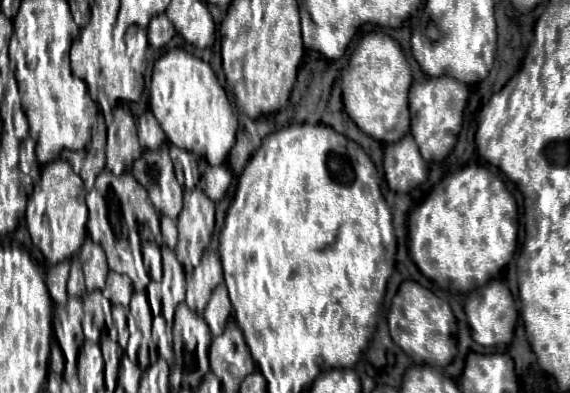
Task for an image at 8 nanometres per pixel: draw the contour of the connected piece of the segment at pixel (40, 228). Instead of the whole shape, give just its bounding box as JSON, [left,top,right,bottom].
[25,160,85,264]

